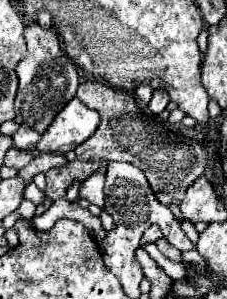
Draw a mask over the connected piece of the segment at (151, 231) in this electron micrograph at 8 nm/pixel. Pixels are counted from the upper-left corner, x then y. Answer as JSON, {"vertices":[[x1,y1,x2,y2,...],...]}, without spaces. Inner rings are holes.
{"vertices":[[151,225,151,227,149,227,145,233,143,233,143,237,141,237,141,247,149,245,149,243,157,243,161,237,163,237,161,229,159,229,157,225]]}

